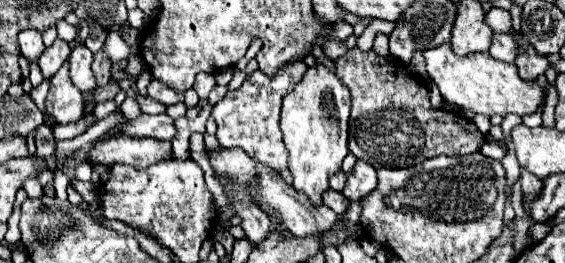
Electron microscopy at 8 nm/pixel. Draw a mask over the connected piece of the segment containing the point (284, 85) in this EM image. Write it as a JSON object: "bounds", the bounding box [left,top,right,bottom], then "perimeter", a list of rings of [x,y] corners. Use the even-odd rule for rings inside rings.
{"bounds":[212,60,308,184],"perimeter":[[[294,60],[284,64],[276,76],[266,76],[264,72],[256,70],[250,74],[244,84],[238,90],[230,90],[212,110],[212,116],[216,118],[218,132],[216,138],[224,148],[242,148],[252,160],[258,160],[272,170],[276,170],[288,184],[290,180],[290,168],[286,164],[286,148],[282,144],[282,132],[280,132],[280,106],[286,92],[292,92],[294,86],[302,80],[308,66],[302,60]],[[234,100],[234,104],[230,104]]]}

